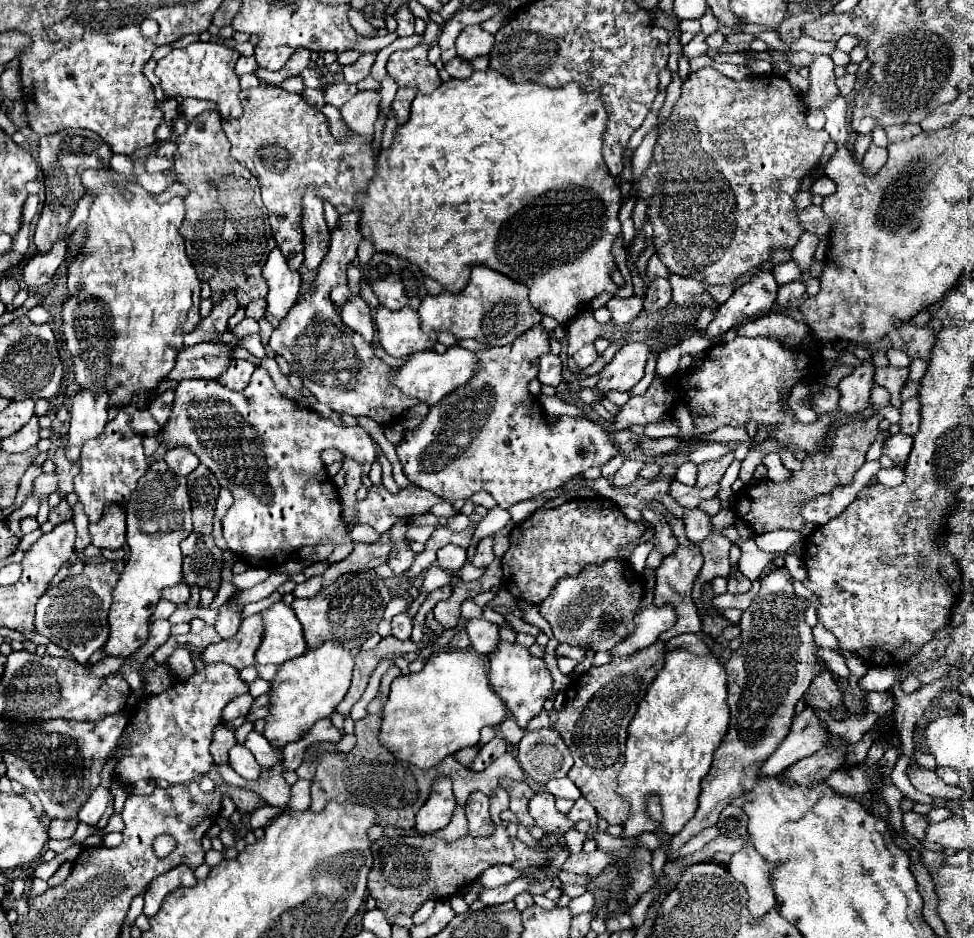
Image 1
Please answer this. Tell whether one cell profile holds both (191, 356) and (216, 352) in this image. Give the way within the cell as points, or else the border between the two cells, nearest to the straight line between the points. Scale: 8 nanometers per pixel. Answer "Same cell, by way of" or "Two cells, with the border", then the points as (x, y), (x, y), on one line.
Same cell, by way of (209, 350)

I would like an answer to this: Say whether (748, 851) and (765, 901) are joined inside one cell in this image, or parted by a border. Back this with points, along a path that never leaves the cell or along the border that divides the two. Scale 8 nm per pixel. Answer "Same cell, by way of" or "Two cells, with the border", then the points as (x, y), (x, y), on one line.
Same cell, by way of (753, 857)

